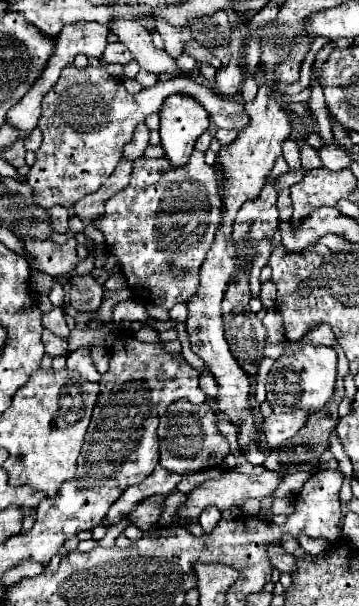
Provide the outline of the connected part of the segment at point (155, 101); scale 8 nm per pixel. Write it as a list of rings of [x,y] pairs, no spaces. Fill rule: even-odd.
[[[66,67],[58,83],[46,93],[42,101],[42,119],[38,127],[44,139],[36,151],[36,163],[26,175],[26,183],[34,191],[34,203],[44,209],[54,205],[70,209],[84,195],[98,191],[122,159],[122,147],[130,143],[136,125],[144,121],[146,115],[158,113],[164,99],[172,93],[188,93],[198,99],[210,113],[216,127],[242,131],[242,127],[250,123],[250,117],[244,111],[244,103],[222,99],[212,89],[186,77],[156,83],[138,95],[128,95],[122,87],[122,81],[110,77],[104,67]]]

